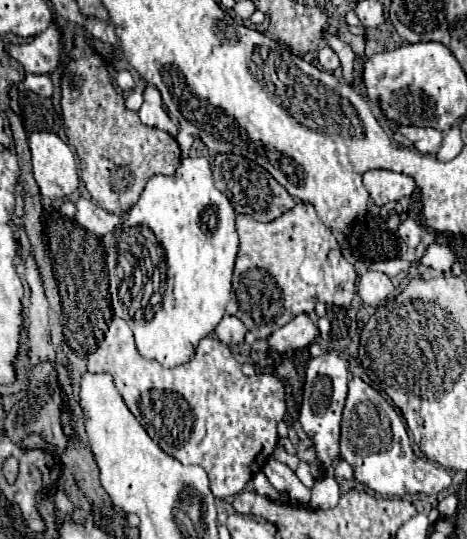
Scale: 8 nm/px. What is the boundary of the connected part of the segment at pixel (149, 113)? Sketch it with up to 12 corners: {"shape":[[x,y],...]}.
{"shape":[[146,84],[144,104],[138,110],[146,126],[176,136],[162,106],[158,88]]}

